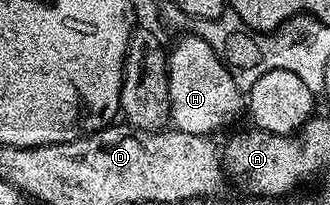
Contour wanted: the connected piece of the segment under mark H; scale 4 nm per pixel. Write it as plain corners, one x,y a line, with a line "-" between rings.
189,33
171,47
167,56
169,120
175,130
211,136
245,112
245,92
234,81
231,68
205,39

